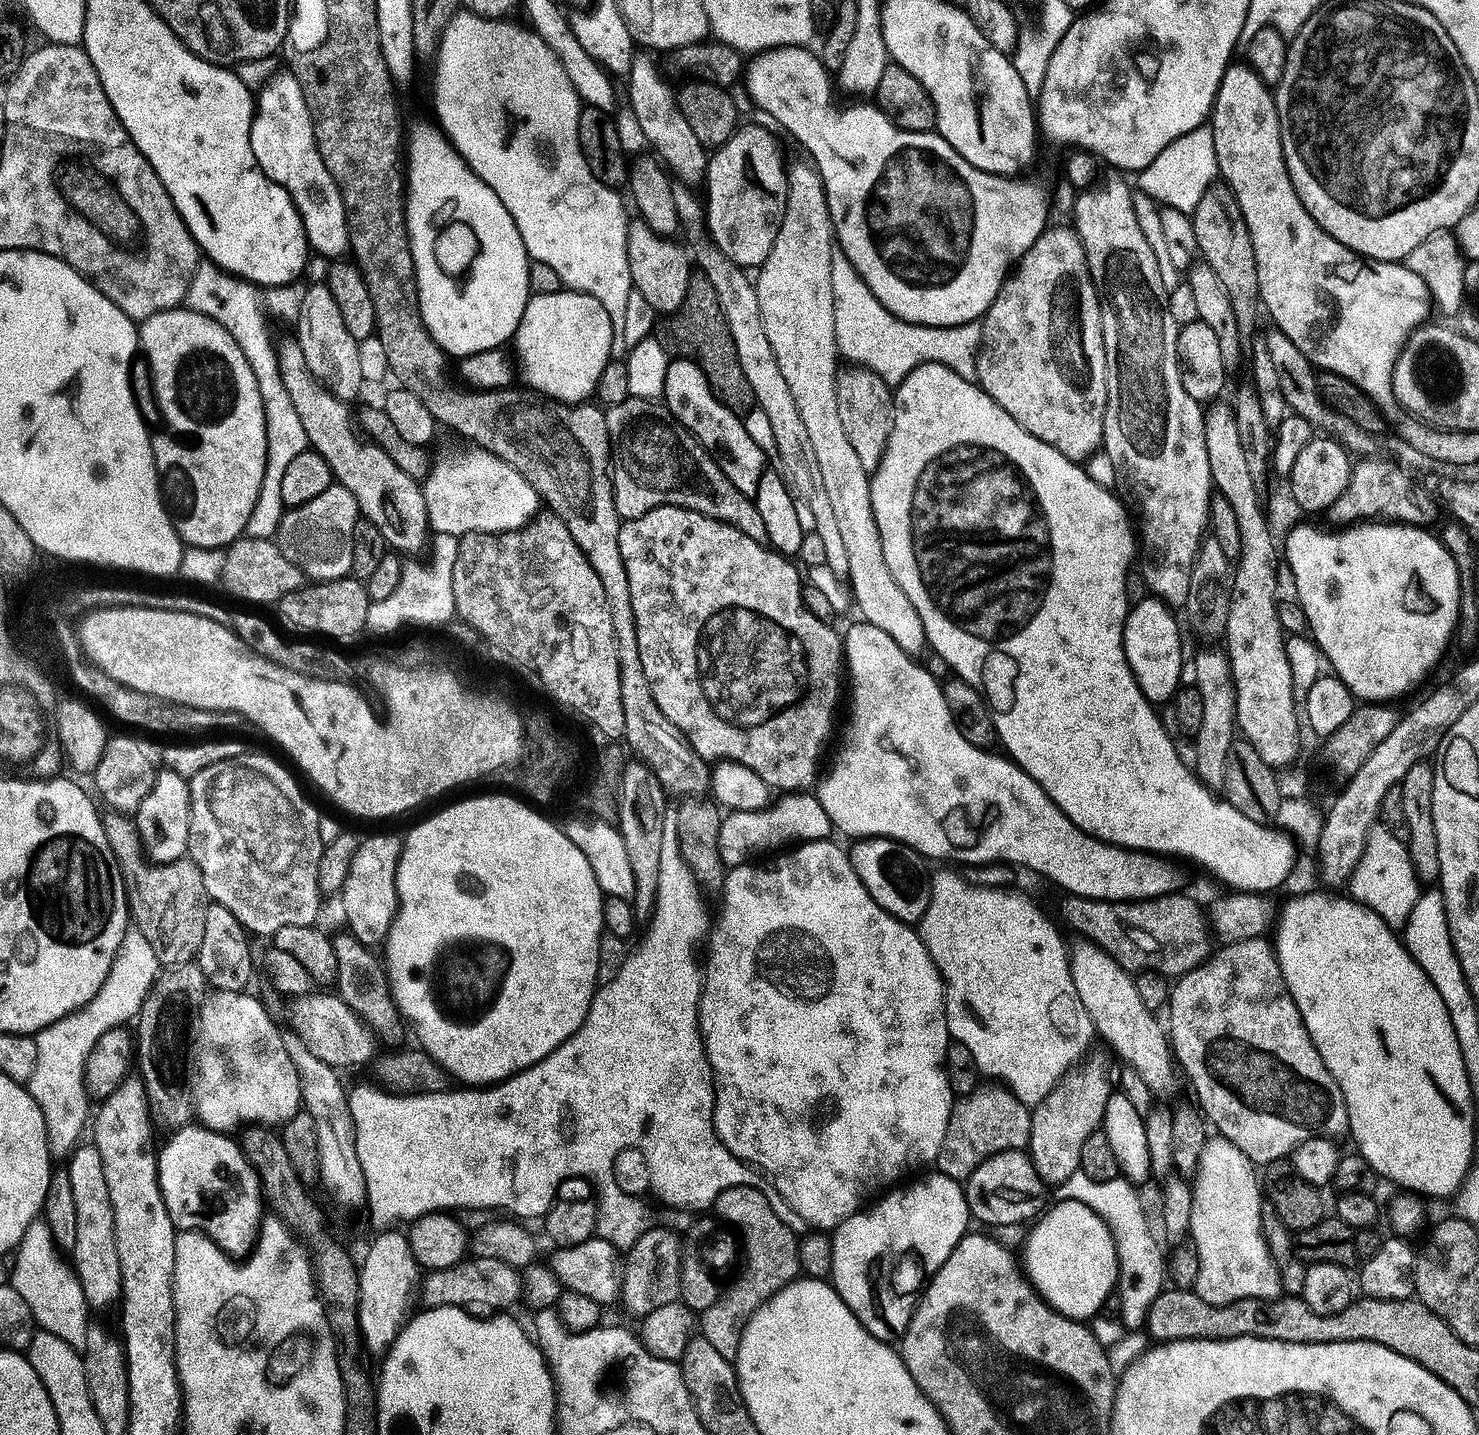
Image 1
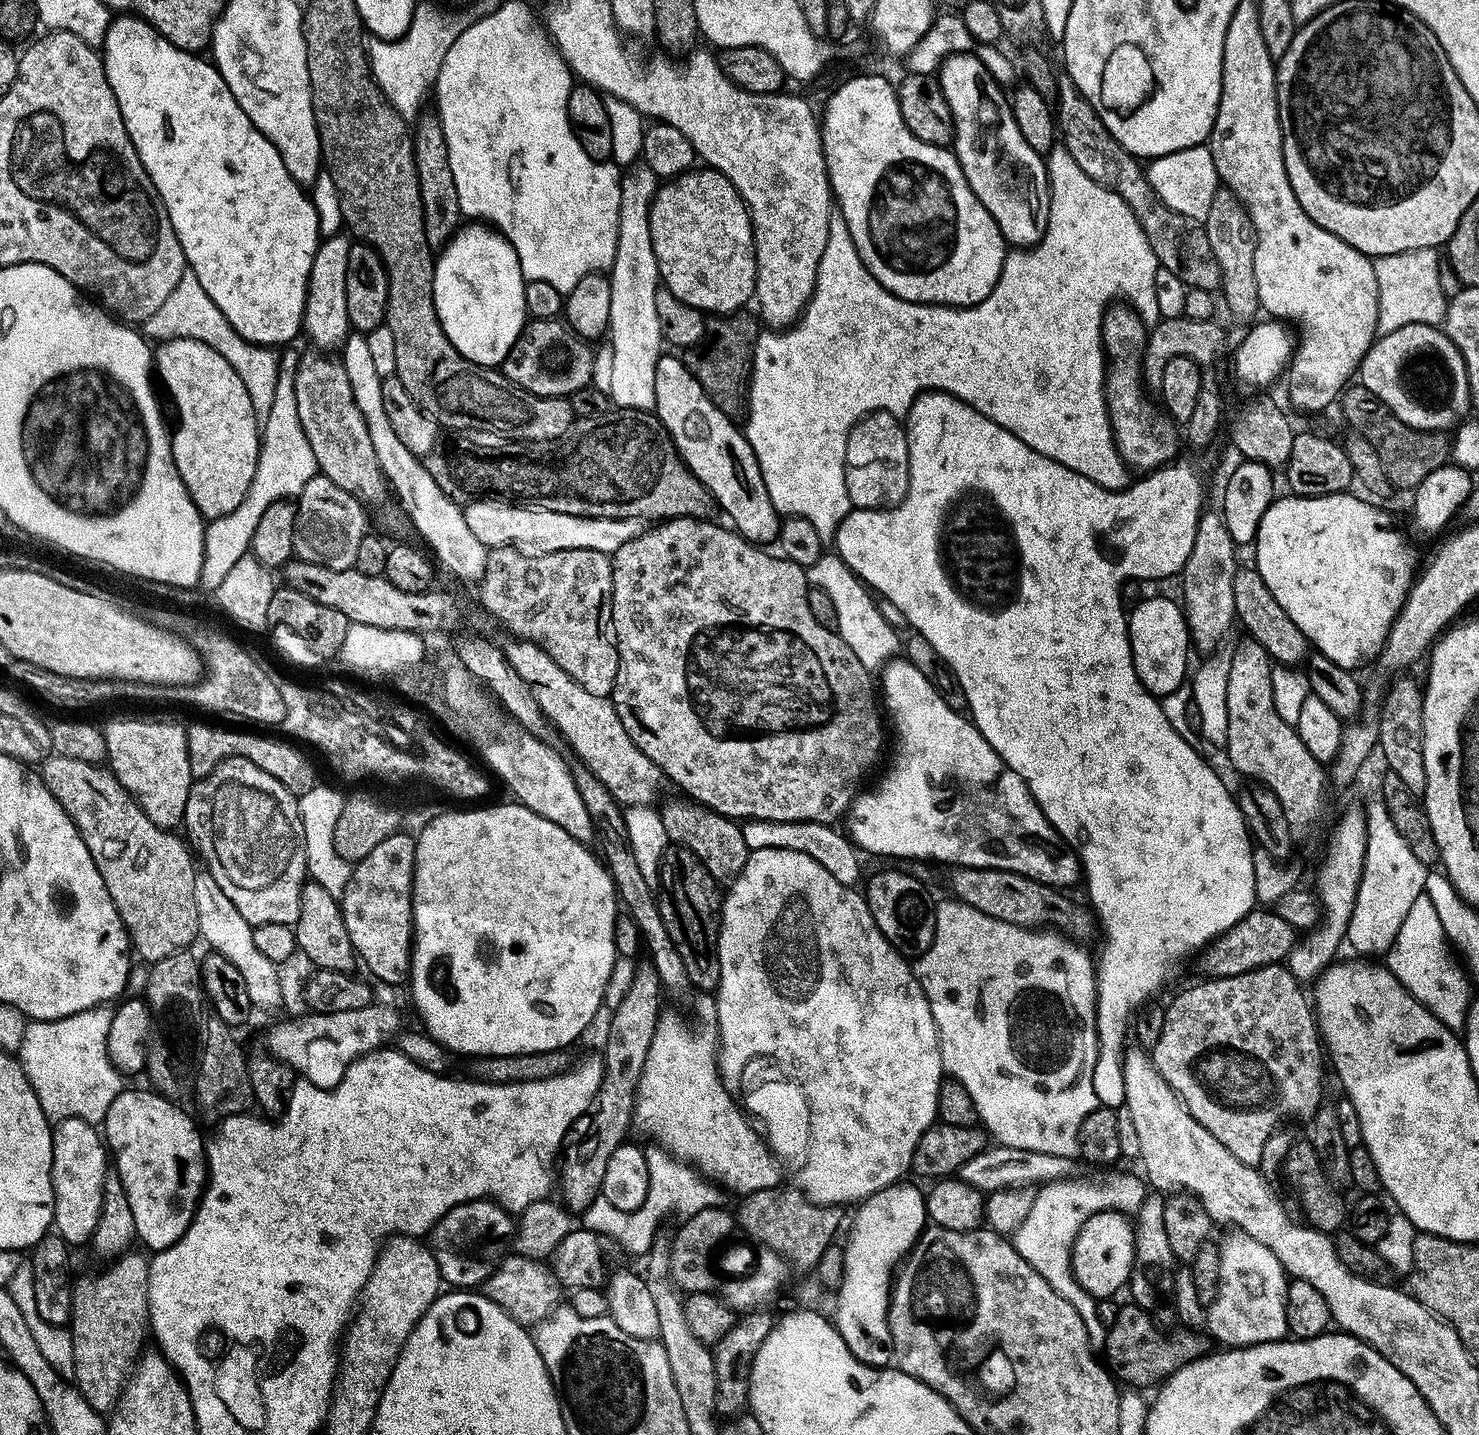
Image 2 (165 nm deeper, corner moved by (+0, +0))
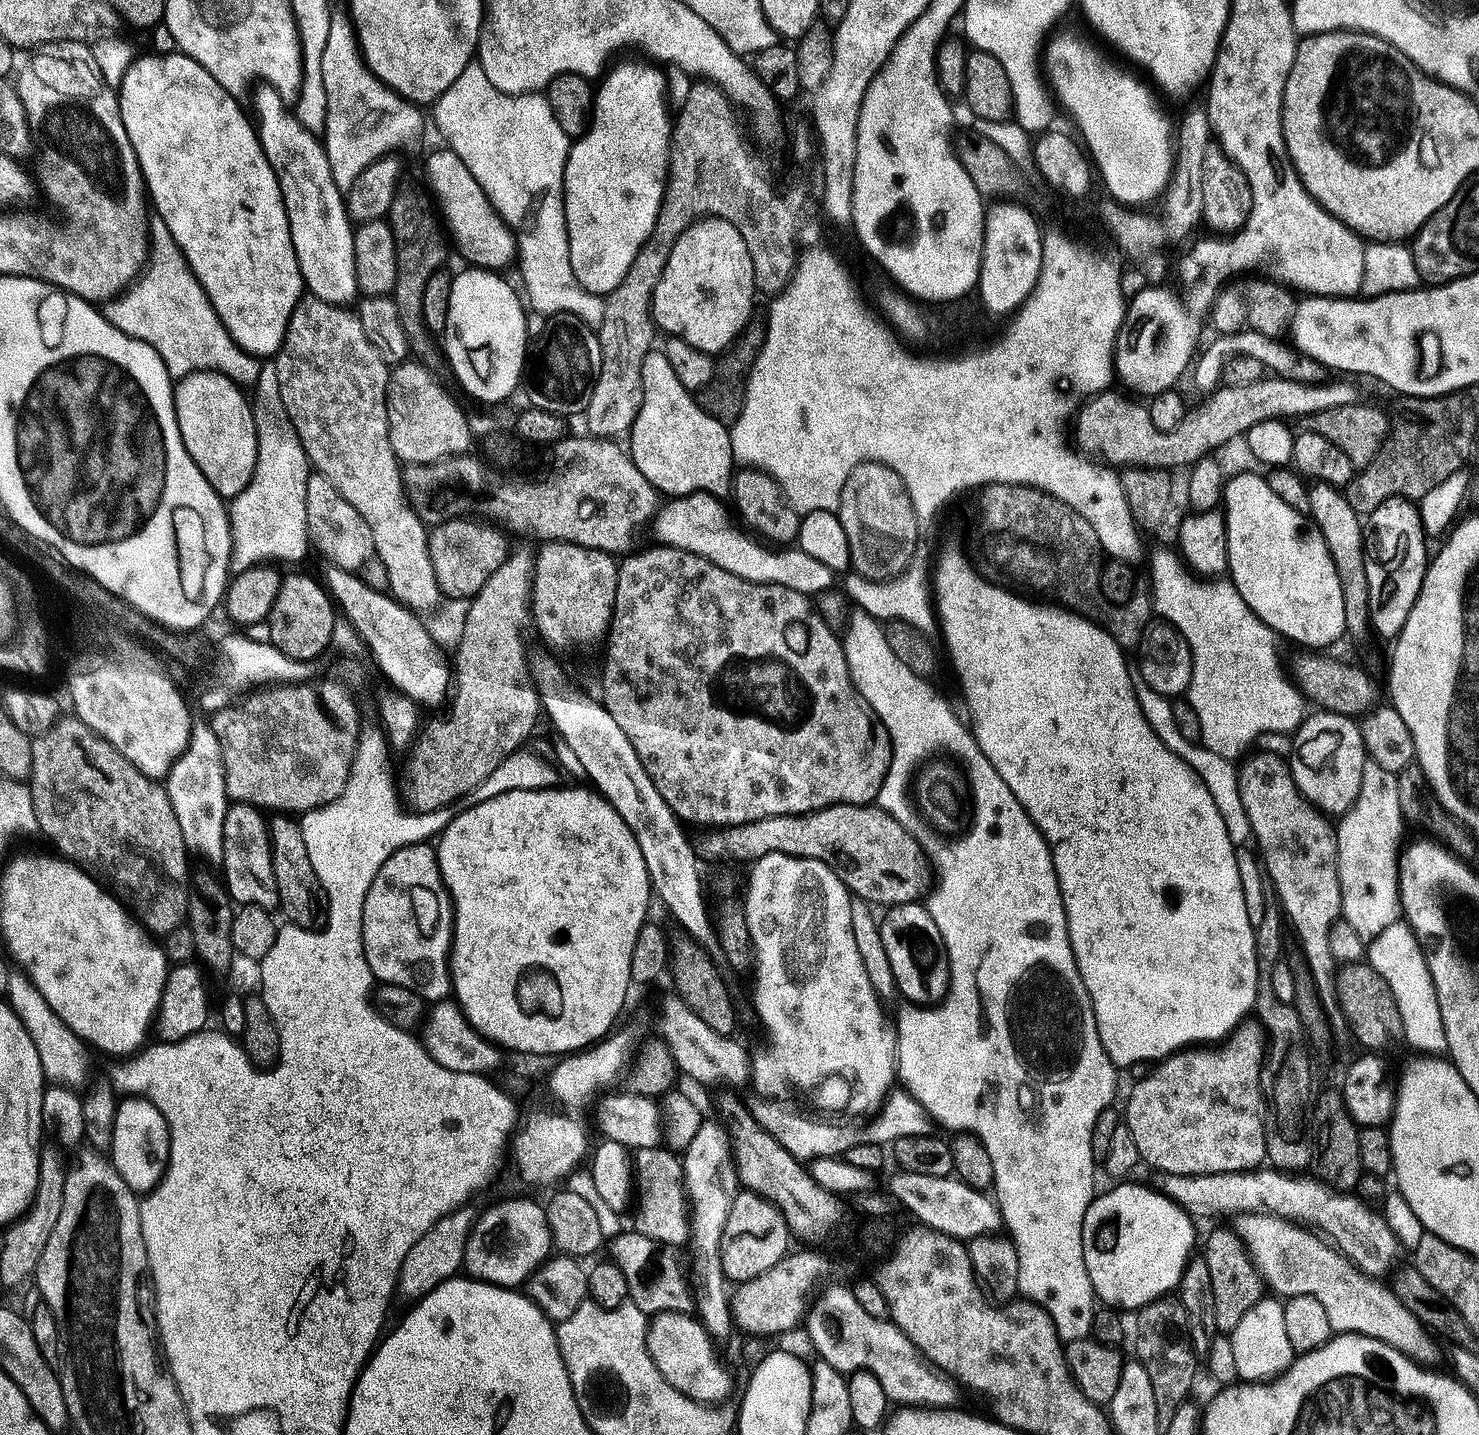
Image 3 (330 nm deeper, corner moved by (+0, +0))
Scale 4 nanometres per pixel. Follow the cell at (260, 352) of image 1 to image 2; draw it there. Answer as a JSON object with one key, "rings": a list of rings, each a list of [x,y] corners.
{"rings":[[[191,270],[184,275],[182,282],[178,282],[178,290],[170,294],[170,299],[163,304],[162,310],[158,310],[154,318],[150,318],[142,325],[142,332],[152,342],[197,340],[218,350],[218,354],[222,354],[222,358],[226,358],[226,362],[230,362],[230,366],[238,370],[238,378],[246,382],[246,391],[250,394],[250,402],[254,402],[257,420],[265,422],[270,418],[274,398],[278,398],[280,356],[273,349],[262,348],[258,344],[251,344],[242,339],[234,330],[234,326],[230,326],[226,314],[222,314],[222,310],[214,306],[214,298],[206,294],[202,282],[198,282],[198,278]]]}

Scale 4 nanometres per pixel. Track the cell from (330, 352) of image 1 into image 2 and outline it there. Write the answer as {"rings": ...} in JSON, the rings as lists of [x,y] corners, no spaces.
{"rings":[[[347,235],[325,239],[316,251],[314,270],[308,283],[308,301],[304,311],[304,332],[320,350],[343,349],[345,340],[353,331],[350,314],[346,310],[346,270],[350,266],[353,241]]]}

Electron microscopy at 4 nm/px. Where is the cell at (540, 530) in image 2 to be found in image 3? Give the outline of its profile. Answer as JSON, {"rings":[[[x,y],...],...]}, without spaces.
{"rings":[[[696,492],[692,496],[677,497],[669,501],[658,513],[652,524],[655,540],[661,547],[686,550],[698,554],[730,574],[755,584],[780,585],[795,593],[814,598],[829,591],[835,584],[836,574],[824,563],[815,561],[799,548],[782,550],[780,554],[762,548],[751,535],[746,536],[735,528],[729,510],[717,495]]]}

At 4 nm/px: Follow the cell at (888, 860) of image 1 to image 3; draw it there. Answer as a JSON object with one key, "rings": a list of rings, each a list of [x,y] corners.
{"rings":[[[923,903],[903,904],[897,908],[887,909],[880,920],[882,946],[886,946],[886,958],[890,960],[890,970],[896,979],[896,991],[905,996],[912,1006],[939,1006],[948,997],[952,986],[952,963],[948,960],[948,947],[944,944],[942,930],[938,930],[938,922],[930,918],[927,907]]]}

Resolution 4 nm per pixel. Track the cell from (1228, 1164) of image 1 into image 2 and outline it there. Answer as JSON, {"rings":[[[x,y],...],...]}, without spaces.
{"rings":[[[1239,1230],[1229,1231],[1229,1236],[1222,1240],[1222,1278],[1218,1298],[1207,1309],[1207,1331],[1222,1346],[1255,1346],[1257,1344],[1275,1344],[1289,1335],[1287,1302],[1290,1277],[1284,1270],[1284,1263],[1262,1242],[1250,1238],[1250,1234]]]}

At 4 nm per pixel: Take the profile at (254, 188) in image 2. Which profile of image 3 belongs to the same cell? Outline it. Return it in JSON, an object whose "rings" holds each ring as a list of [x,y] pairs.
{"rings":[[[144,56],[135,61],[132,69],[126,74],[124,85],[118,89],[122,122],[126,122],[126,134],[130,134],[130,142],[134,146],[136,156],[140,160],[140,168],[144,171],[144,182],[147,195],[150,197],[151,207],[164,219],[167,235],[174,238],[174,242],[184,252],[192,273],[200,279],[200,284],[206,290],[218,318],[226,326],[226,330],[234,338],[234,342],[244,351],[257,358],[275,358],[280,354],[280,347],[284,345],[286,330],[290,326],[290,318],[294,310],[306,295],[304,279],[298,266],[298,258],[294,250],[294,242],[290,234],[290,218],[286,214],[286,206],[282,198],[282,190],[278,186],[278,178],[266,158],[260,145],[260,137],[253,121],[240,109],[235,95],[226,91],[216,79],[206,71],[201,64],[191,60],[189,56]]]}

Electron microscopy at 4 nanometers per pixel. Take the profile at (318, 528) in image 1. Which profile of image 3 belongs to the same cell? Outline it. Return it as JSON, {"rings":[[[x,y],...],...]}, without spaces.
{"rings":[[[314,474],[308,479],[306,486],[306,514],[308,515],[308,538],[313,549],[316,548],[328,559],[333,568],[341,568],[347,572],[359,573],[366,562],[376,555],[374,534],[370,534],[370,526],[366,526],[366,518],[334,490],[334,486],[325,476]]]}

